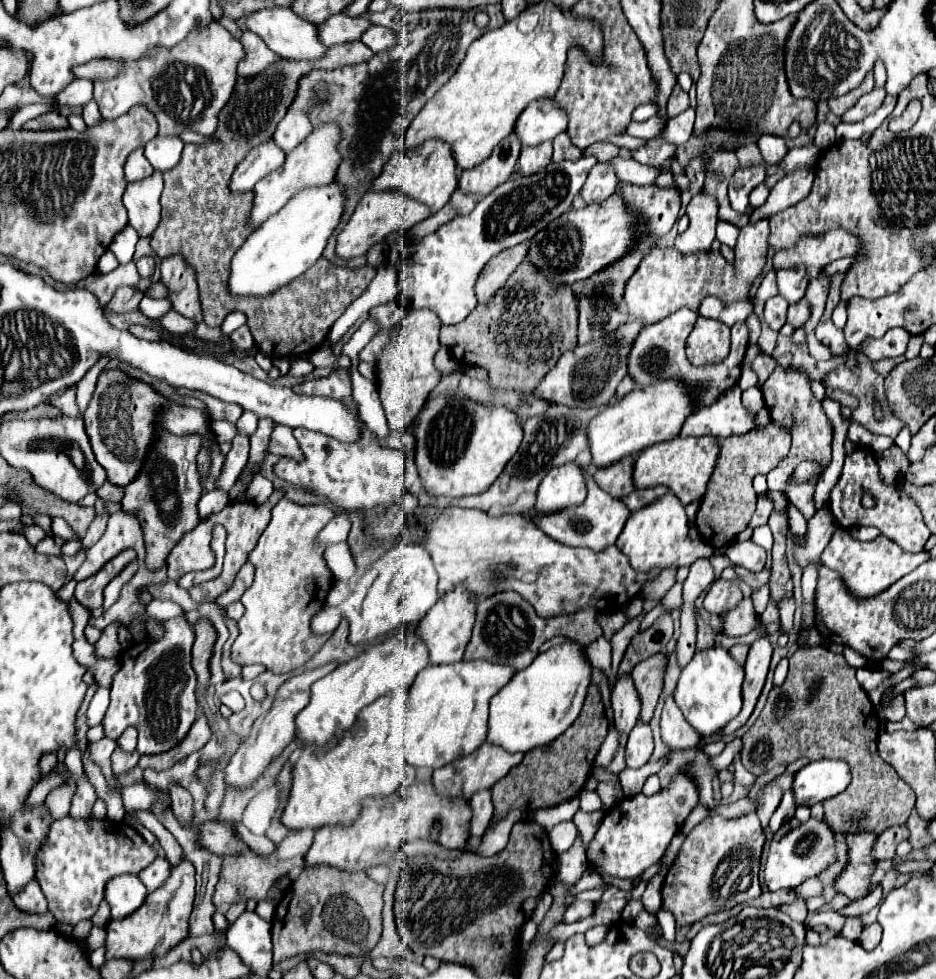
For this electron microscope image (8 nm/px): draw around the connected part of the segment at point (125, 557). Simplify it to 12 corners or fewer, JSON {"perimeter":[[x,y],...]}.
{"perimeter":[[123,550],[97,574],[81,580],[75,600],[87,610],[103,604],[103,588],[137,554]]}

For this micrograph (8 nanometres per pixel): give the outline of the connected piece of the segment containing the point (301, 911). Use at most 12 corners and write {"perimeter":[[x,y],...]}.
{"perimeter":[[305,868],[273,918],[273,962],[363,956],[383,928],[365,872]]}

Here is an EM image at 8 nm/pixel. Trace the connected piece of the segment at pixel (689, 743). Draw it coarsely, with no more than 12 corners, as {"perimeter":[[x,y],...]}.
{"perimeter":[[673,698],[661,712],[661,738],[669,750],[693,750],[701,736]]}

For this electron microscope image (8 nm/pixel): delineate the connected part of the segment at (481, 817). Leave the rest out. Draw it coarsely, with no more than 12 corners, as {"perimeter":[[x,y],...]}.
{"perimeter":[[489,790],[473,794],[469,834],[483,836],[493,816]]}

